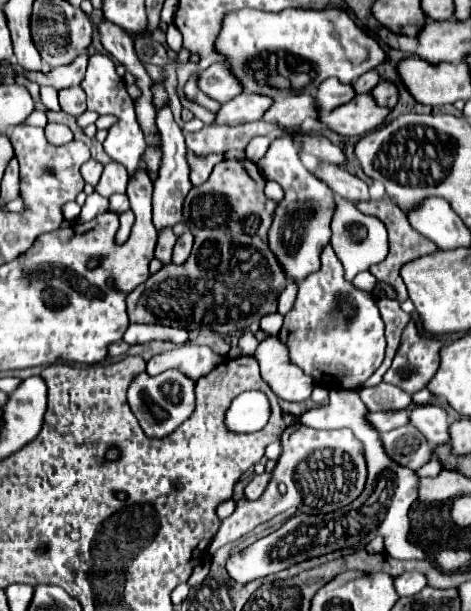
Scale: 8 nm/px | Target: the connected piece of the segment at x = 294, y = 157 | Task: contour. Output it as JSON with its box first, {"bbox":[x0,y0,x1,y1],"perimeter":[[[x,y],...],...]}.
{"bbox":[257,136,333,282],"perimeter":[[[279,136],[271,142],[267,154],[257,162],[261,174],[267,180],[275,180],[283,186],[285,198],[277,204],[277,216],[269,230],[269,246],[277,254],[281,266],[285,266],[287,278],[301,282],[305,274],[311,274],[319,266],[319,254],[329,244],[331,228],[329,218],[333,214],[333,192],[315,178],[301,162],[299,148],[291,136]]]}

